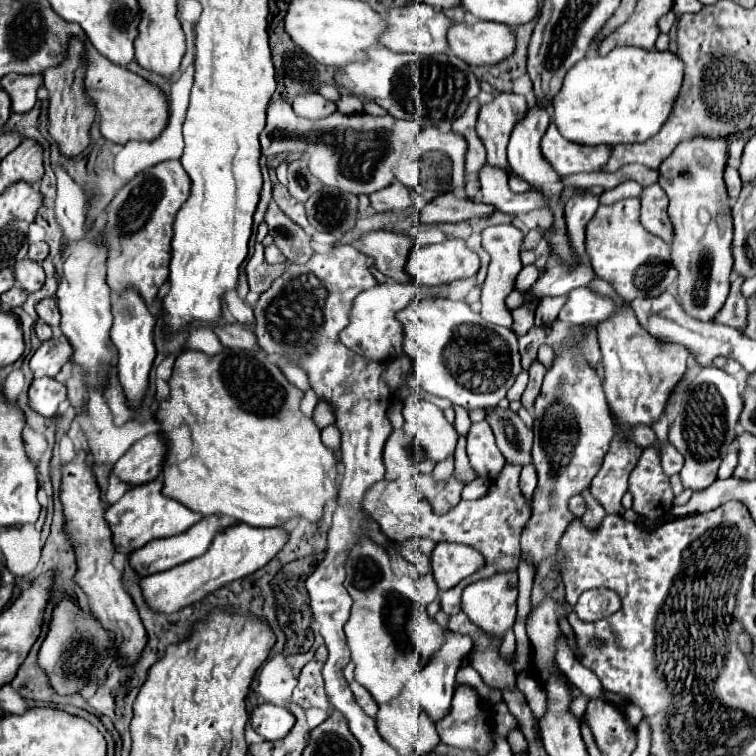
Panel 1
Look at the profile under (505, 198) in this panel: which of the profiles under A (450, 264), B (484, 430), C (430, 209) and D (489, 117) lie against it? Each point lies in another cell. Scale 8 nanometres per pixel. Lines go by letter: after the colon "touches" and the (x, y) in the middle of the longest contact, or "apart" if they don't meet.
A: apart
B: apart
C: touches (487, 204)
D: touches (496, 167)

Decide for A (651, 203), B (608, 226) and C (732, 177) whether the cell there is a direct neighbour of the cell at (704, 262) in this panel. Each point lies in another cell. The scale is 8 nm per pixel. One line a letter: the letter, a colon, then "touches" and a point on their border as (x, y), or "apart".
A: touches (667, 211)
B: touches (673, 265)
C: touches (725, 184)

